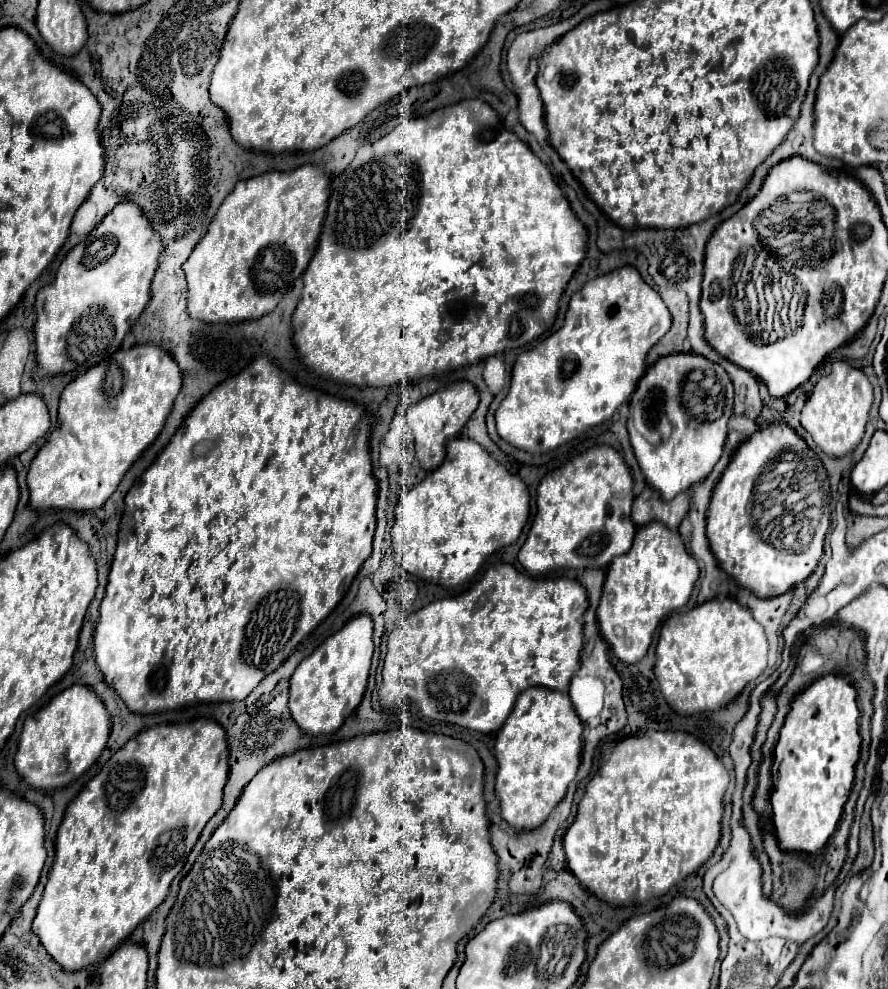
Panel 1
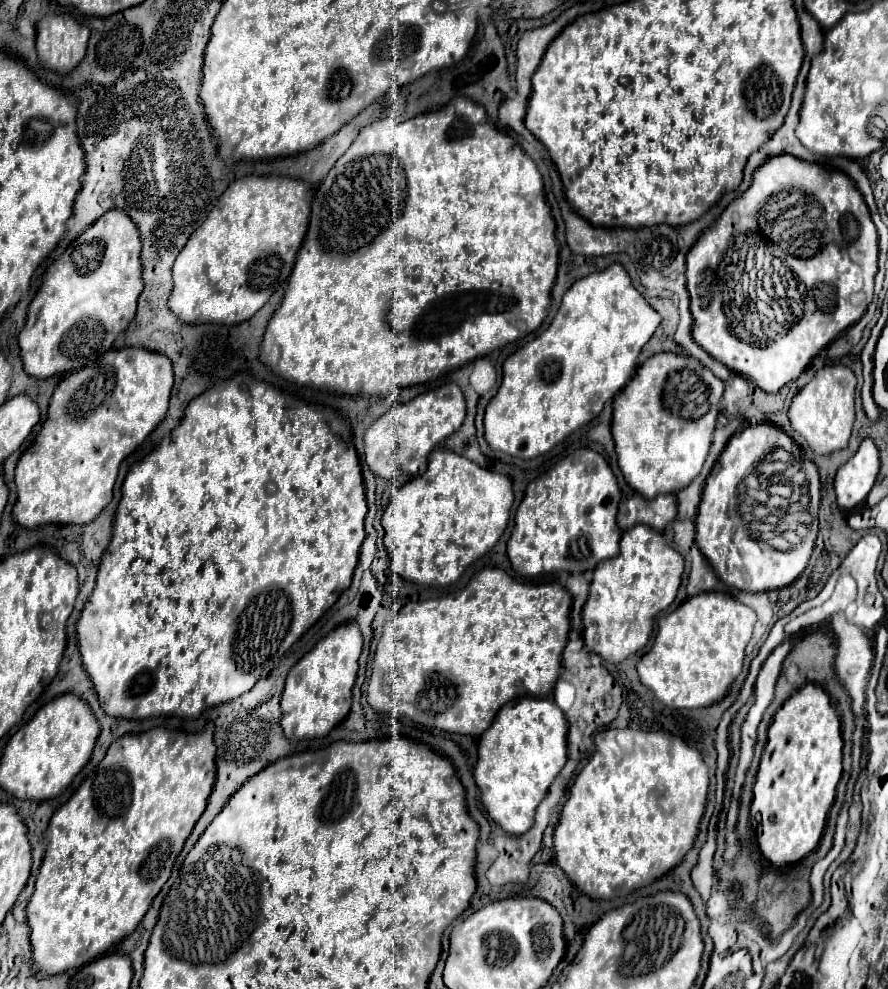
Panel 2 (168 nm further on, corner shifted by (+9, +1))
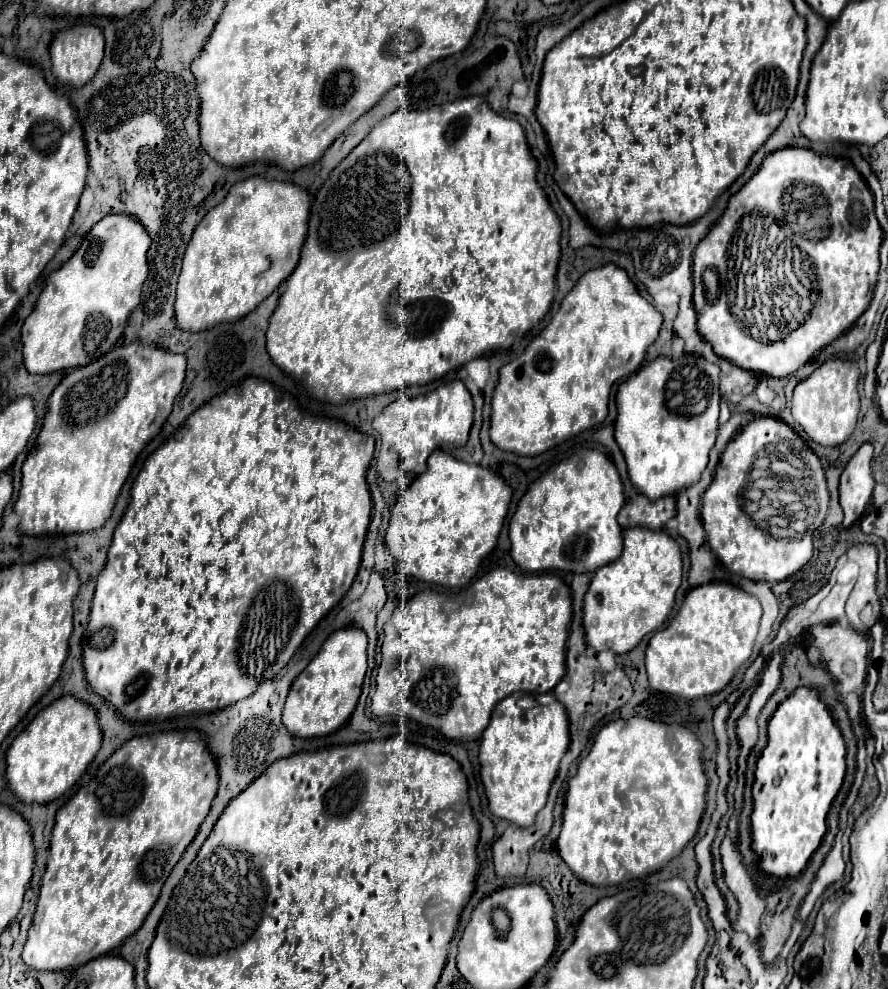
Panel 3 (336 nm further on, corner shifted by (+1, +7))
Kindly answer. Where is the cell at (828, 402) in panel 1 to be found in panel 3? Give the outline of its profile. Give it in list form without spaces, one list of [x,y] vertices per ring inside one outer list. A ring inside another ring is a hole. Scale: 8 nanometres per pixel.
[[[827,360],[809,378],[799,382],[791,400],[791,414],[795,422],[821,446],[843,444],[857,426],[859,414],[859,368],[847,360]]]

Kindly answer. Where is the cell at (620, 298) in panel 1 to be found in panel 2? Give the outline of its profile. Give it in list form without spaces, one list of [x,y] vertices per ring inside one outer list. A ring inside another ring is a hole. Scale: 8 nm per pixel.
[[[621,264],[575,282],[565,292],[549,328],[505,360],[503,382],[485,410],[487,444],[529,460],[589,424],[599,416],[603,404],[631,380],[637,356],[659,322],[661,316],[633,288]]]

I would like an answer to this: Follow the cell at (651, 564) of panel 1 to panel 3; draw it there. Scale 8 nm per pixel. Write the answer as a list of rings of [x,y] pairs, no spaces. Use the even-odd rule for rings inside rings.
[[[633,526],[623,532],[623,538],[625,538],[625,548],[621,558],[611,564],[605,564],[595,572],[583,602],[585,638],[587,644],[597,652],[611,650],[615,654],[625,654],[631,652],[647,634],[657,632],[669,618],[669,612],[673,610],[673,602],[675,602],[675,592],[681,584],[681,574],[683,574],[681,550],[679,544],[667,532],[651,530],[645,526]]]

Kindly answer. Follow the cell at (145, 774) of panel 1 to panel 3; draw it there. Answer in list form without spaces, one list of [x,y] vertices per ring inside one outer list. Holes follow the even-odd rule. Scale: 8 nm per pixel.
[[[199,730],[135,736],[113,752],[101,764],[95,778],[55,814],[47,872],[41,882],[35,918],[23,948],[23,962],[35,970],[79,968],[81,964],[119,948],[125,938],[133,936],[159,898],[169,872],[209,814],[217,786],[217,762]]]

